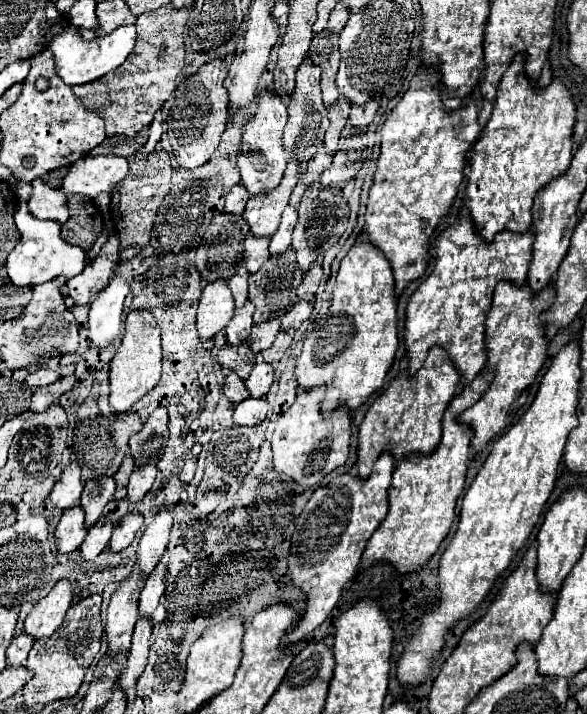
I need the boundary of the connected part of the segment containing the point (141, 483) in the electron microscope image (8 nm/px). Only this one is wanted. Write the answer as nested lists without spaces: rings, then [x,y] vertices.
[[[152,465],[134,467],[134,471],[130,475],[130,483],[128,483],[128,501],[132,501],[132,503],[142,501],[154,483],[154,477],[156,477],[156,467],[152,467]]]

